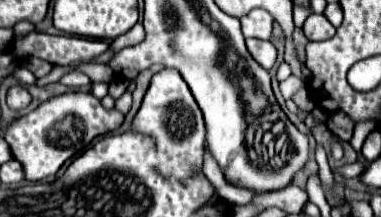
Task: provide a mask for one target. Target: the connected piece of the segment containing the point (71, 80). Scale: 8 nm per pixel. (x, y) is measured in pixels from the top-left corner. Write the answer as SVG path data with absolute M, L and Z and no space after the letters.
M68 72L58 82L64 86L76 86L78 88L78 86L88 86L88 76L80 74L80 72Z

